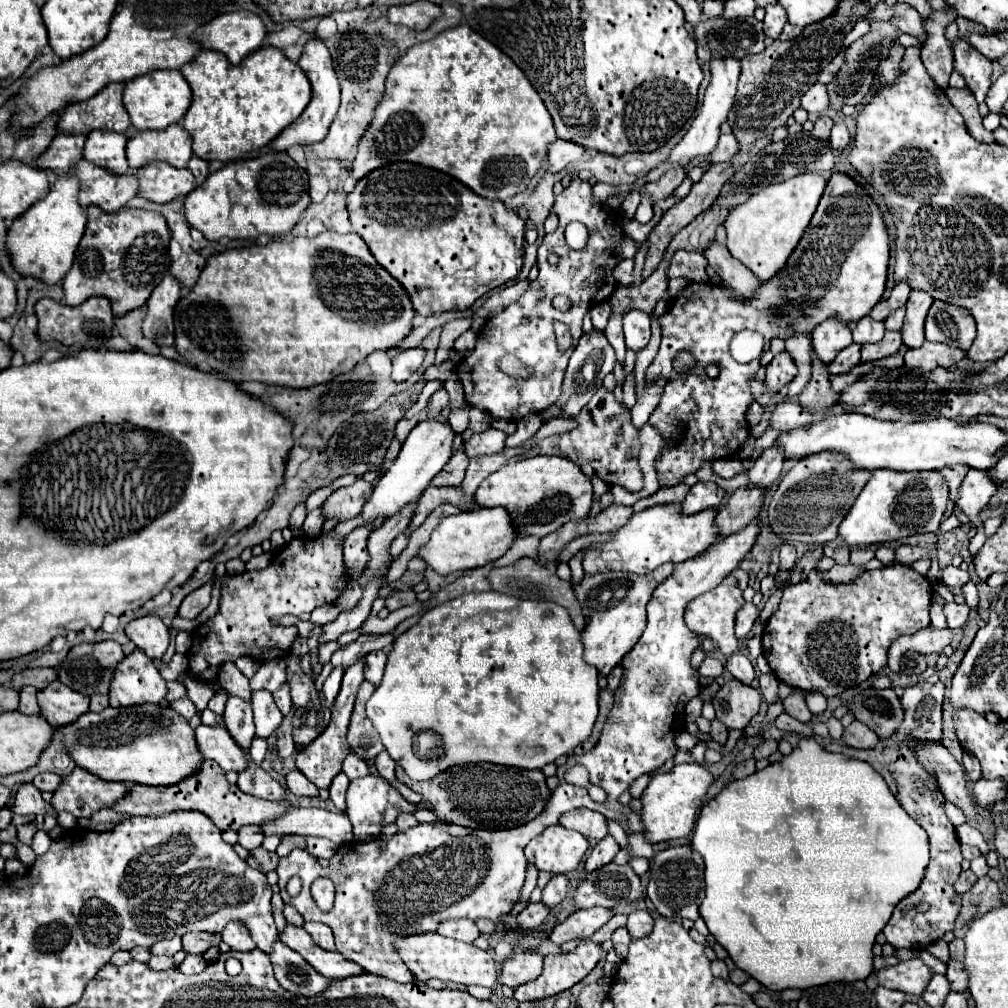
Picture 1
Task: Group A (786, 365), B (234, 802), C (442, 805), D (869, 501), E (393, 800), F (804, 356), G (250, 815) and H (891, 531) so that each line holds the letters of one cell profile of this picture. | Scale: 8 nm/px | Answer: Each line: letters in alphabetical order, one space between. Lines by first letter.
A
B G
C
D H
E
F

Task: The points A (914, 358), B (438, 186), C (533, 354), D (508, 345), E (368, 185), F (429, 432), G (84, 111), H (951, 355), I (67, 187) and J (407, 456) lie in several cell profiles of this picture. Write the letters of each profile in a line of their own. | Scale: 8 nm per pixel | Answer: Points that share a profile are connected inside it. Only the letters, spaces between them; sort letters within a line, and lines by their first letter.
A H
B E
C D
F J
G
I

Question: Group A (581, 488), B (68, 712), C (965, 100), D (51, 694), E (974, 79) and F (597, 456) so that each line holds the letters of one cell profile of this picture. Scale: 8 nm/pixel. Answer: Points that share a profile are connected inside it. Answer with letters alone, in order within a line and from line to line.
A
B D
C
E
F

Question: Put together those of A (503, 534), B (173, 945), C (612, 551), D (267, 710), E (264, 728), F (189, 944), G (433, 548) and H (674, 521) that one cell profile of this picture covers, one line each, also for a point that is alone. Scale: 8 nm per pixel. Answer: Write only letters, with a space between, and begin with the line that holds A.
A G
B
C H
D E
F

